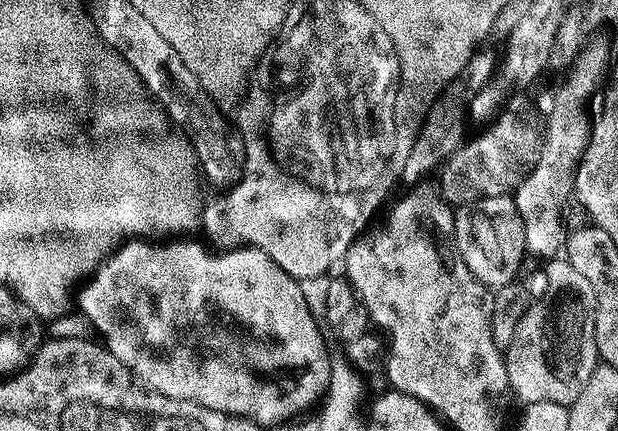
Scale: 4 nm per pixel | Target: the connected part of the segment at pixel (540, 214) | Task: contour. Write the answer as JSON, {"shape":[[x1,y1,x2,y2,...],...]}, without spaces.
{"shape":[[566,76,559,81,548,112,548,122,546,126,544,124,541,156,533,172,523,180,512,196,525,226,525,251,529,255,532,253,546,258,563,249,566,235,564,211,576,190,579,164,590,146,594,122,588,108,590,100,599,90,599,86,586,86,586,90,578,90,578,86,574,86,574,82,570,82]]}

